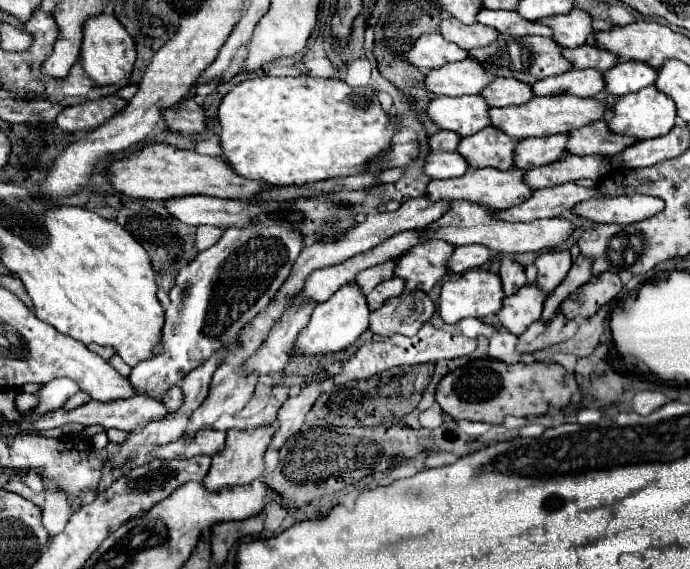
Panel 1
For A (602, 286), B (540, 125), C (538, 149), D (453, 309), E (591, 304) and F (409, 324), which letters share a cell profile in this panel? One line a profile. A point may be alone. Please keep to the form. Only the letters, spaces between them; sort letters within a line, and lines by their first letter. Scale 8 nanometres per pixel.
A E
B
C
D
F

